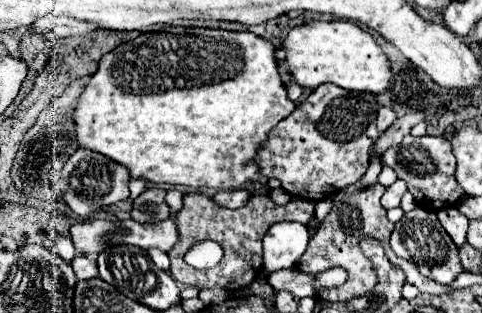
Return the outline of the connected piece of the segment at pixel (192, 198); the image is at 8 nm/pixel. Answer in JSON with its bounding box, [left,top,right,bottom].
[168,193,314,291]

